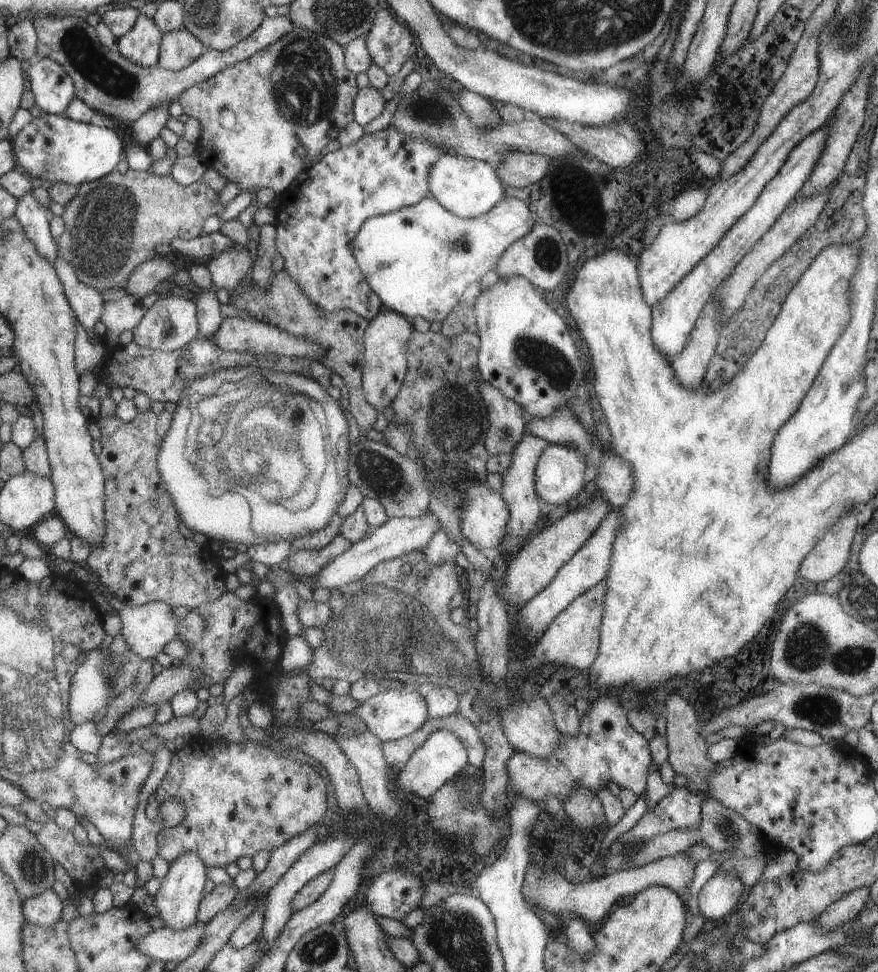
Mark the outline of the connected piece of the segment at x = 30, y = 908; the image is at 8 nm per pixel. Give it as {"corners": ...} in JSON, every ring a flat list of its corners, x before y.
{"corners":[[53,889,25,900,25,915,36,928,52,926,64,916,64,900]]}

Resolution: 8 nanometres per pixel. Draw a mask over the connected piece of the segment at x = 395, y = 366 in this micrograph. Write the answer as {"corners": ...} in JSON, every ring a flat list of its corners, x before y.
{"corners":[[384,308,365,330,364,343,364,391,371,405,380,413,387,413,391,403,396,398,407,374,407,344,412,327,412,321,405,316]]}

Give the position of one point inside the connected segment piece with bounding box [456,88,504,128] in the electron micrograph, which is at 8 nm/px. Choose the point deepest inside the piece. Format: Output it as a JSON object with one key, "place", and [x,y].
{"place":[480,109]}

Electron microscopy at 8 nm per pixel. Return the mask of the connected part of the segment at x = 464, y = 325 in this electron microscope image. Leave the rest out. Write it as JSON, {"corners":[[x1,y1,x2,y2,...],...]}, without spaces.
{"corners":[[479,281,473,282,468,286,461,301,449,316,442,321,440,332,445,337,456,336,463,332,477,332,479,326,475,317,475,302,480,293]]}

